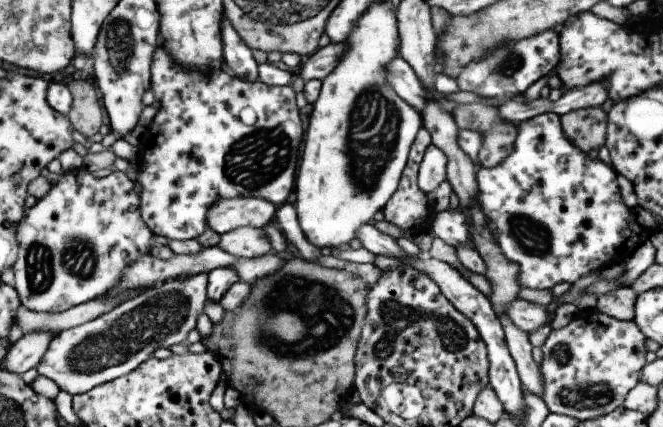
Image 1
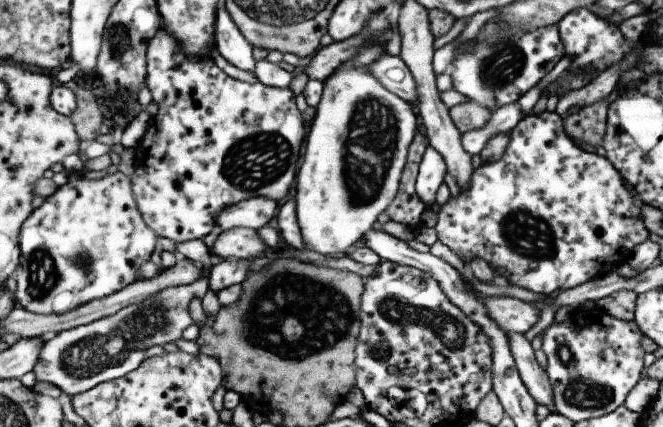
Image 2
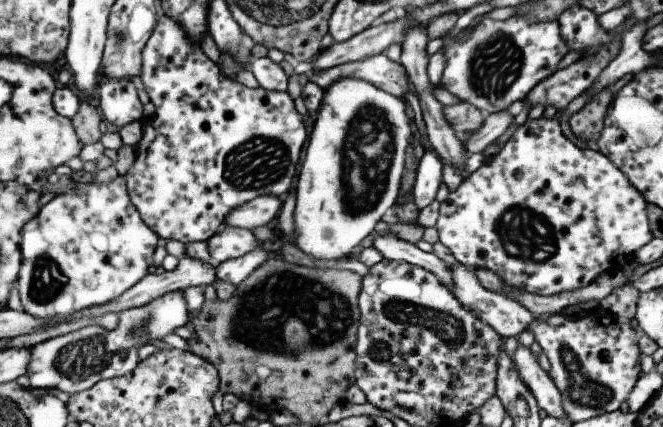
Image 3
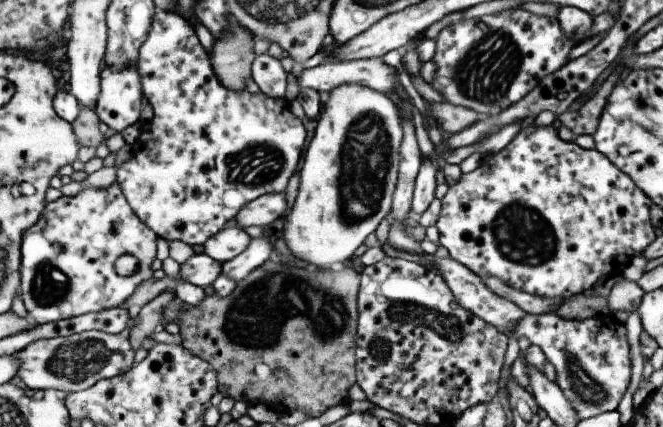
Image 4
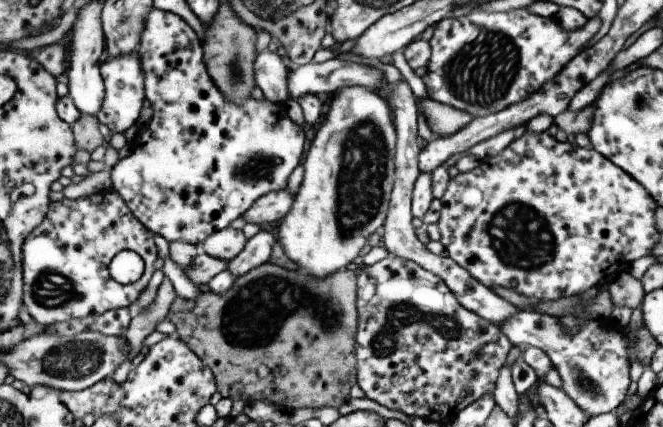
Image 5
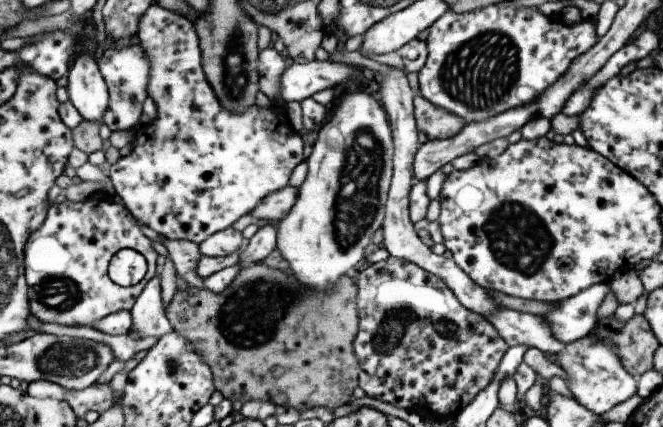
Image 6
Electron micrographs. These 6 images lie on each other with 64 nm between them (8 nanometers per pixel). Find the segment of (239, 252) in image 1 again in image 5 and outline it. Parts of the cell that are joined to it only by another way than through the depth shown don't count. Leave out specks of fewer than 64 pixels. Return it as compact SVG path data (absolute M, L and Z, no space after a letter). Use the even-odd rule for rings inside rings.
M227 226L210 234L198 248L210 257L227 262L243 250L246 242L241 230Z

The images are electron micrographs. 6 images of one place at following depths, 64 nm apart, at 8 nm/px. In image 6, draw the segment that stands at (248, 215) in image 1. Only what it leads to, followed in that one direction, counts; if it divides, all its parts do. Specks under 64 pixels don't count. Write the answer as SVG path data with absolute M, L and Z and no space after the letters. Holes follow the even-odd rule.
M287 185L261 198L249 214L256 220L281 220L293 206L296 196L297 189Z

